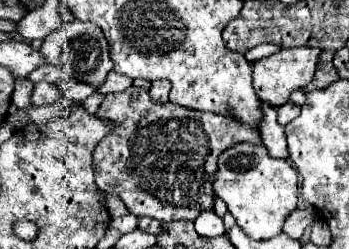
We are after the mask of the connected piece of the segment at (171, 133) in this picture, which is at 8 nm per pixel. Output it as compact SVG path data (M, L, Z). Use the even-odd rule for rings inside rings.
M129 87L121 93L105 95L103 103L97 109L97 117L111 121L113 131L99 141L93 151L93 169L95 169L95 183L101 191L117 195L129 213L141 217L149 215L159 221L195 221L201 211L213 209L215 193L215 169L217 157L223 149L229 149L237 143L261 143L259 129L251 129L251 125L243 125L243 121L235 121L235 117L219 117L215 113L199 113L185 107L179 107L171 101L159 105L151 101L149 93L139 87Z

